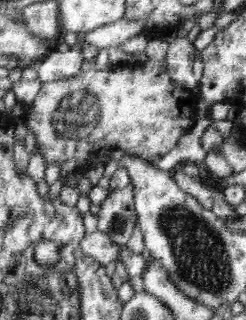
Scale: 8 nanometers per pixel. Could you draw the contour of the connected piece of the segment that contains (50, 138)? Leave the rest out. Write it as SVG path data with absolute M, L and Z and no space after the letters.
M167 59L148 60L146 67L135 64L110 71L81 70L71 79L42 84L25 123L32 130L37 151L43 155L45 163L59 163L59 177L70 177L76 171L82 172L91 163L91 157L100 150L119 148L145 161L160 159L172 151L180 137L184 137L184 133L192 127L192 109L198 111L199 99L197 91L186 91L170 78Z

